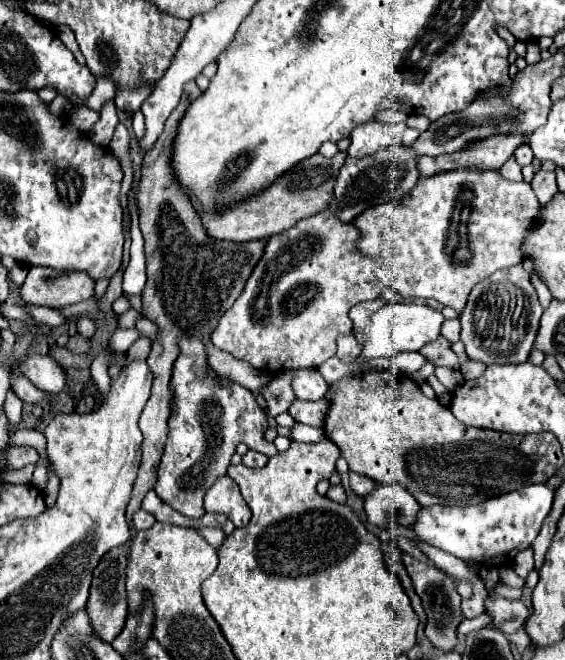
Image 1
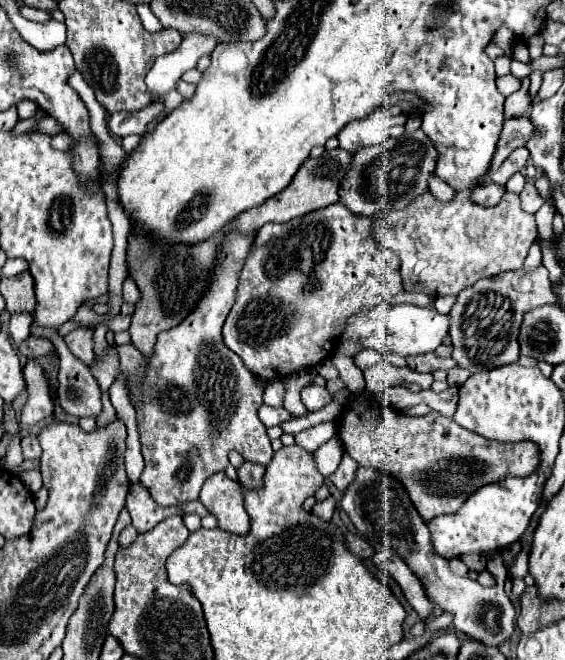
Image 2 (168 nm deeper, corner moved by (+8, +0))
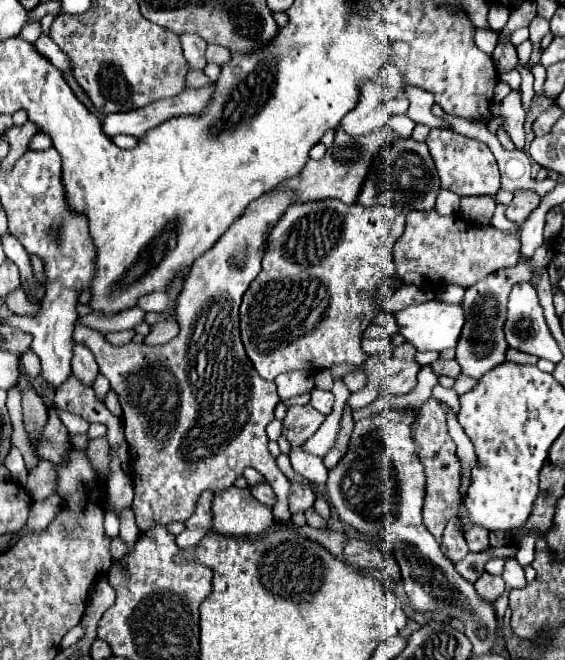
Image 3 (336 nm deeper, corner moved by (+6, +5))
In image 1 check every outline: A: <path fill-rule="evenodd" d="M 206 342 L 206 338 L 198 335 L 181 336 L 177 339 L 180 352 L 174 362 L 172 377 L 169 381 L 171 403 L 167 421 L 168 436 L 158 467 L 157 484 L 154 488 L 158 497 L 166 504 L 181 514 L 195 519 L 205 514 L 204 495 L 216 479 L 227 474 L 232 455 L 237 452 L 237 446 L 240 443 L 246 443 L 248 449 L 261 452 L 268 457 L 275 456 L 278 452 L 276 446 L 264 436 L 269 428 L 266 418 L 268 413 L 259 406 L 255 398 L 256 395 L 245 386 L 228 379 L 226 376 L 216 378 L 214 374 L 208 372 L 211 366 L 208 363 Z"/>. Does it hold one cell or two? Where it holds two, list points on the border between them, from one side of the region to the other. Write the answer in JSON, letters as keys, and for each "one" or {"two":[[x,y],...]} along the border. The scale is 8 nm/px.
{"A":"one"}

